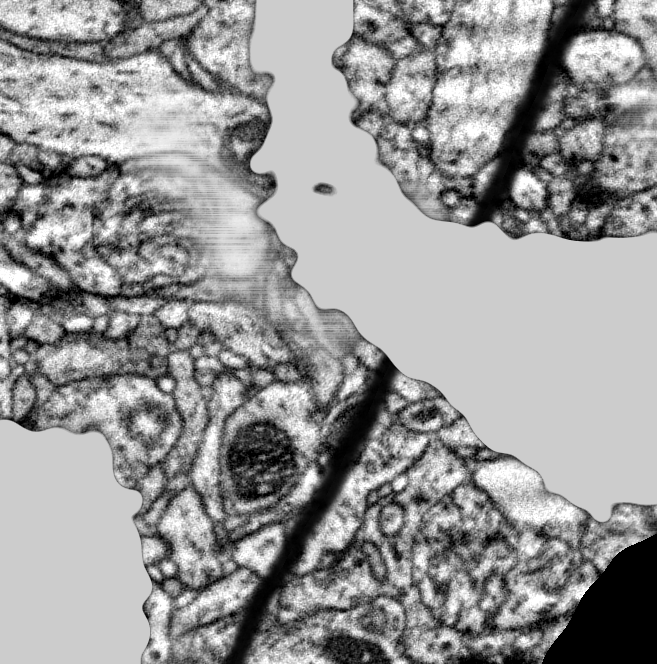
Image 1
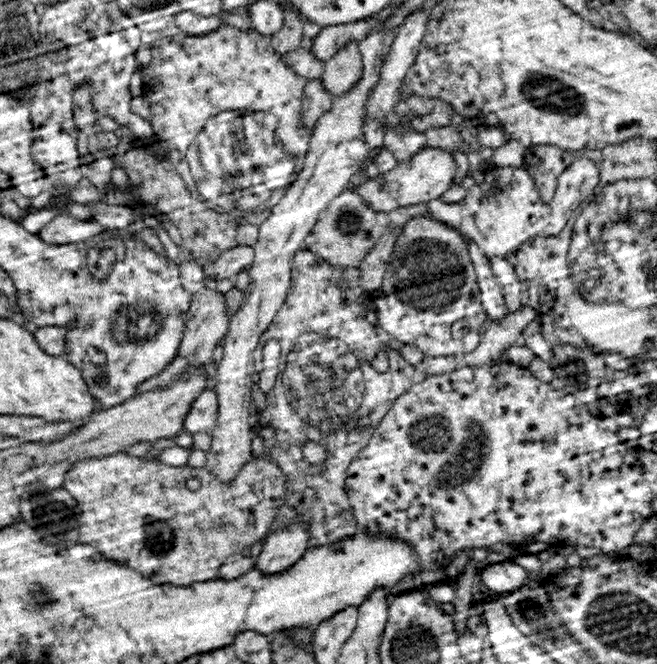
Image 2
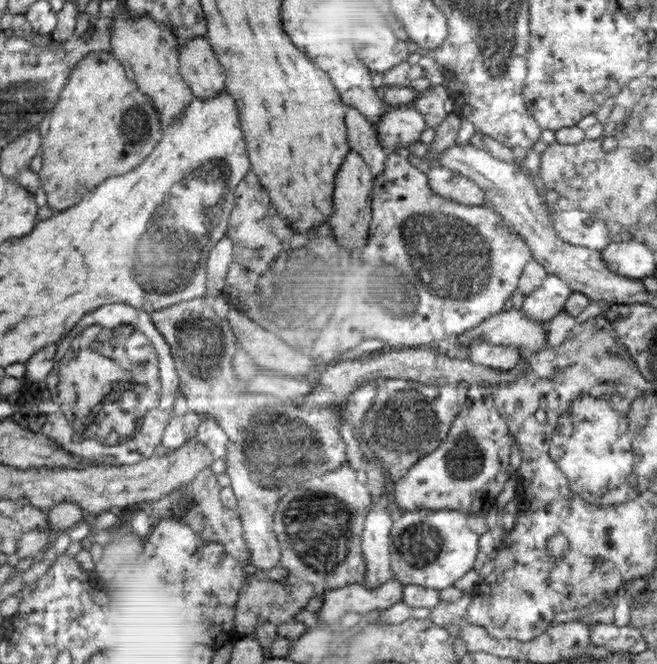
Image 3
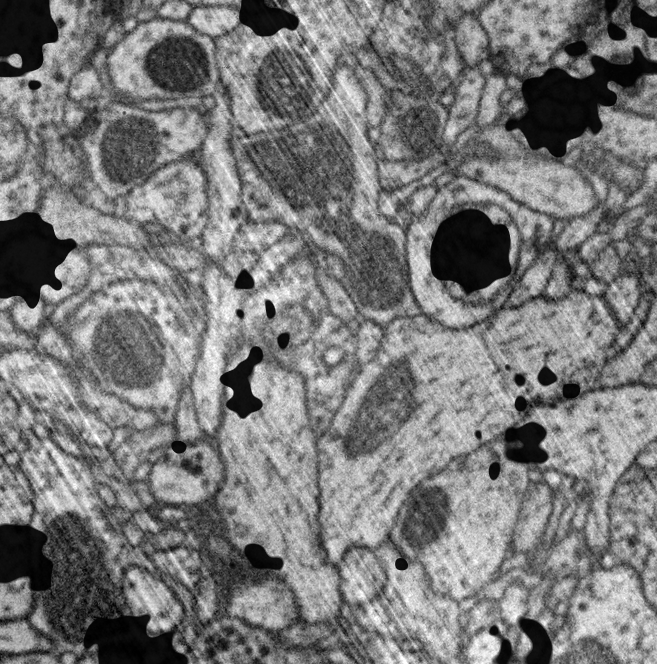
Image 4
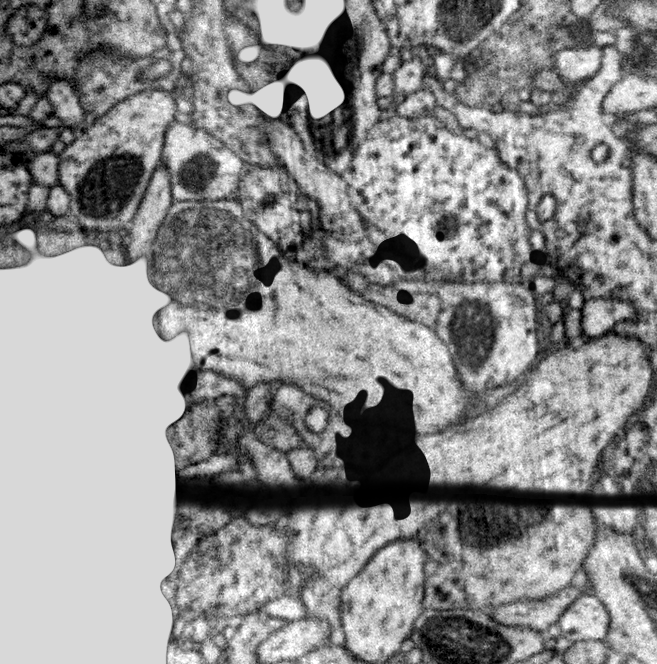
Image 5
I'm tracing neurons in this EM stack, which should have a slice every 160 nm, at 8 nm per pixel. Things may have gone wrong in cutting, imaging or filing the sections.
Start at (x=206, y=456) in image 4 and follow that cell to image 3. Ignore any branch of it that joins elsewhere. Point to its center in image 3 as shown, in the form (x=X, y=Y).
(x=400, y=128)

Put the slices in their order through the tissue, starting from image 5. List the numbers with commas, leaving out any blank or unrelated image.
5, 4, 3, 1, 2

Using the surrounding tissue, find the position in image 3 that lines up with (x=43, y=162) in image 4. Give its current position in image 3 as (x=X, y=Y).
(x=548, y=436)

